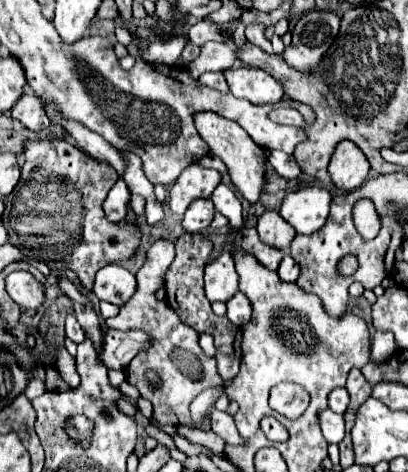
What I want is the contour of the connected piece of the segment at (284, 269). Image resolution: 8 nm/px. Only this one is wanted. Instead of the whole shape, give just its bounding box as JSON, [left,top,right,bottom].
[278,256,300,282]

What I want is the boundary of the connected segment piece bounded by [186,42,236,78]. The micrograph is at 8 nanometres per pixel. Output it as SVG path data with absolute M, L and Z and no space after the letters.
M206 42L200 50L200 56L192 60L186 70L192 78L202 76L206 70L228 70L236 62L236 54L218 42Z

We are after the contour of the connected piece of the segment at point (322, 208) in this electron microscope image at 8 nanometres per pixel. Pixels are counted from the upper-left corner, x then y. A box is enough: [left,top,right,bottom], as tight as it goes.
[280,186,332,234]

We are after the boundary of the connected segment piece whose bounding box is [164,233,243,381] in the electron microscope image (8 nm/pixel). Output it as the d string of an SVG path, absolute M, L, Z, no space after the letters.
M184 233L176 240L176 258L170 264L166 278L164 278L164 290L166 290L166 302L170 304L170 308L180 316L180 320L194 328L194 330L202 330L208 332L216 346L216 361L220 376L224 381L230 380L238 374L242 357L242 331L236 326L232 326L232 322L228 318L216 316L210 308L208 298L204 296L204 286L202 286L202 276L204 276L204 266L208 264L208 258L212 254L212 242L206 240L200 233L189 234Z

